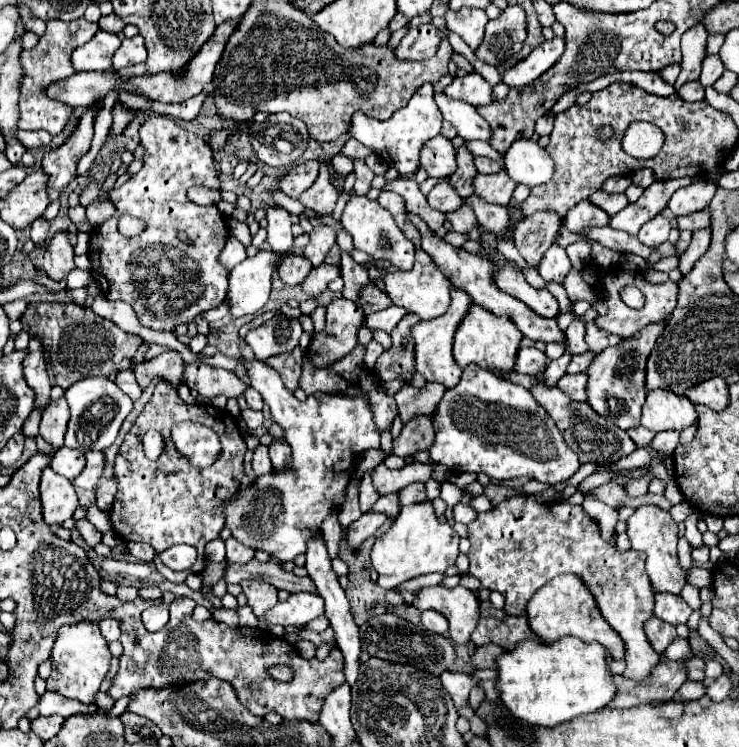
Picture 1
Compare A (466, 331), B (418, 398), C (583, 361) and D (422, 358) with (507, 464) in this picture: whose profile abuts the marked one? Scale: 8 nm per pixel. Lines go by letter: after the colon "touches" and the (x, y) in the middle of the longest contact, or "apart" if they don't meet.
A: touches (486, 369)
B: touches (439, 401)
C: apart
D: touches (457, 383)

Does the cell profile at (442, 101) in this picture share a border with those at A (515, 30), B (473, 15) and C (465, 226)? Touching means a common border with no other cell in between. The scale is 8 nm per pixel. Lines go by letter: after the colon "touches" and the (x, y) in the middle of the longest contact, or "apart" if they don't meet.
A: apart
B: apart
C: apart

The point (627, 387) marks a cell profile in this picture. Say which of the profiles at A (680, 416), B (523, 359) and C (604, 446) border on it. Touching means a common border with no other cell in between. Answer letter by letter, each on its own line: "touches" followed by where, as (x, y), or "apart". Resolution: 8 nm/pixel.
A: touches (642, 407)
B: apart
C: touches (604, 417)

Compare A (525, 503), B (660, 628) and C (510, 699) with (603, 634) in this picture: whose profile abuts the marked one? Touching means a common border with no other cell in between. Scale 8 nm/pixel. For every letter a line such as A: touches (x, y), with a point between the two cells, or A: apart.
A: touches (594, 601)
B: apart
C: touches (579, 638)

